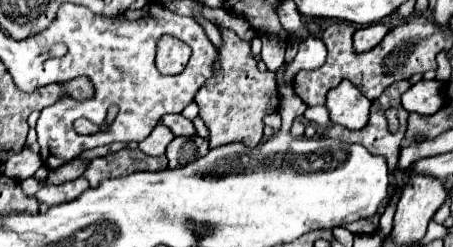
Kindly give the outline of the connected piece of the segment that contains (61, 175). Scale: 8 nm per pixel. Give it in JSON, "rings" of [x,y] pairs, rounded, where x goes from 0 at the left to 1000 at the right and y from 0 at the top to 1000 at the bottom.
{"rings":[[[163,644],[163,652],[155,652],[155,660],[146,660],[146,668],[128,676],[128,684],[115,684],[115,692],[110,692],[110,717],[106,717],[106,733],[102,733],[102,749],[106,749],[106,741],[132,749],[132,741],[172,725],[172,717],[190,692],[190,660],[194,660],[194,652],[185,652],[185,644]]]}

